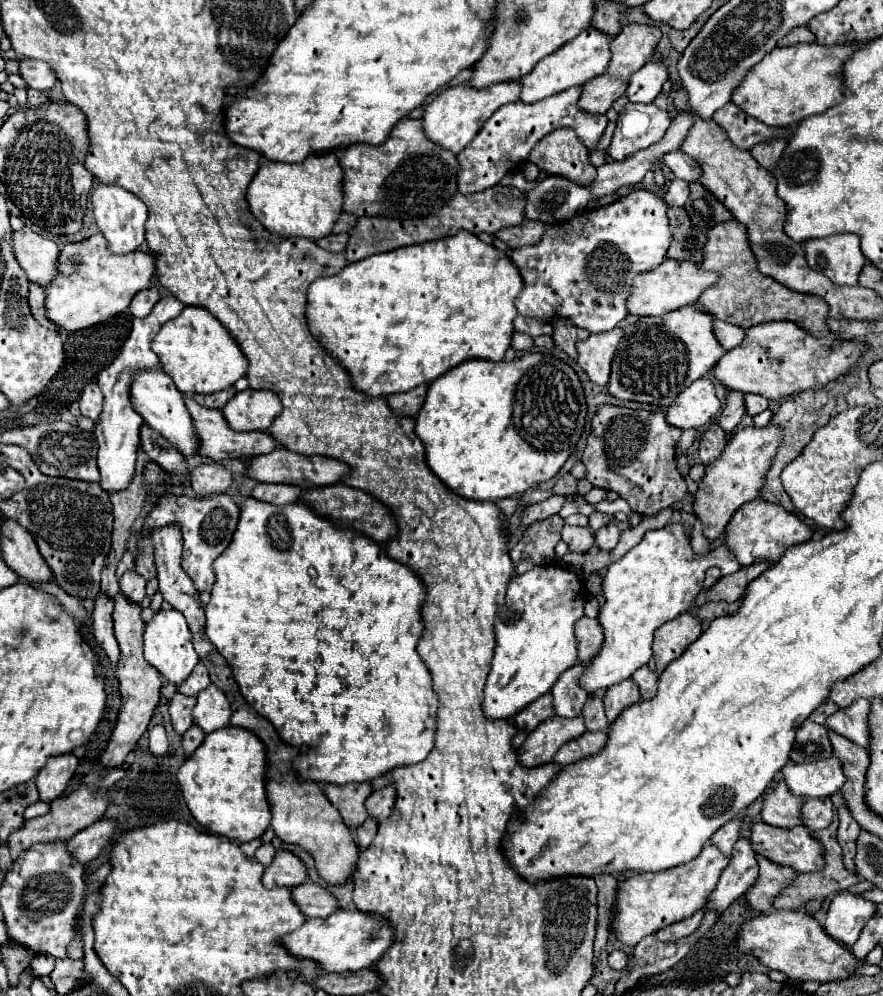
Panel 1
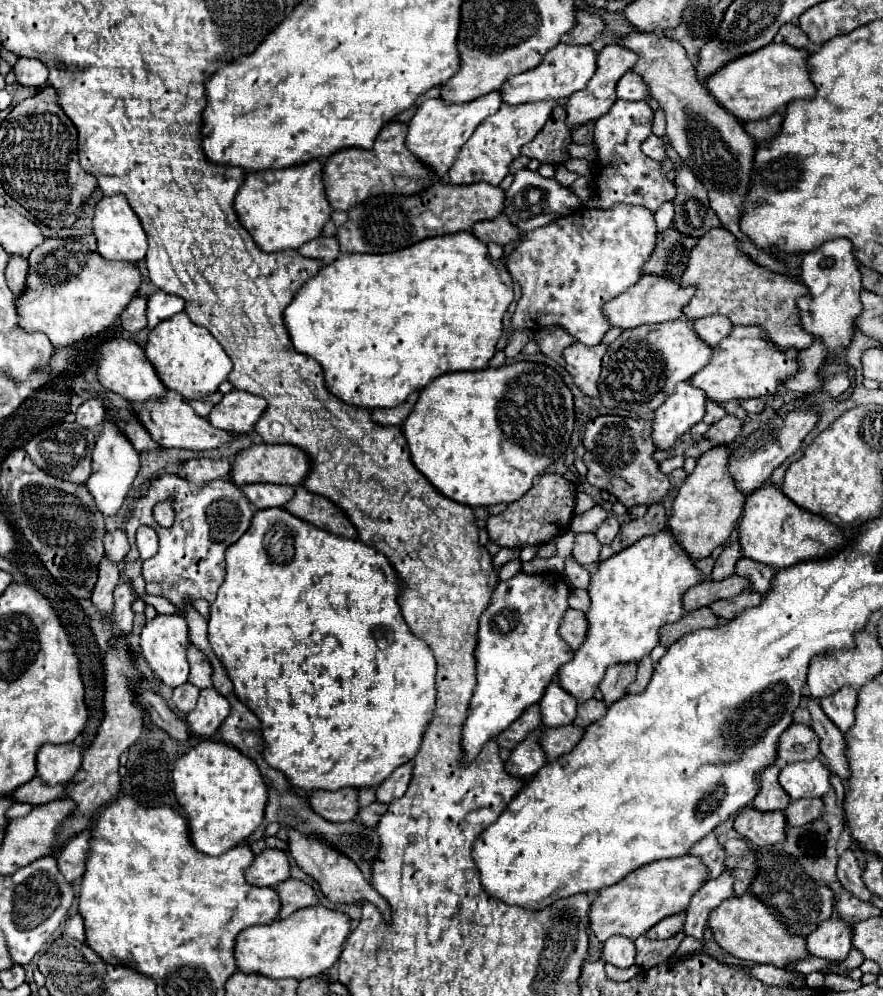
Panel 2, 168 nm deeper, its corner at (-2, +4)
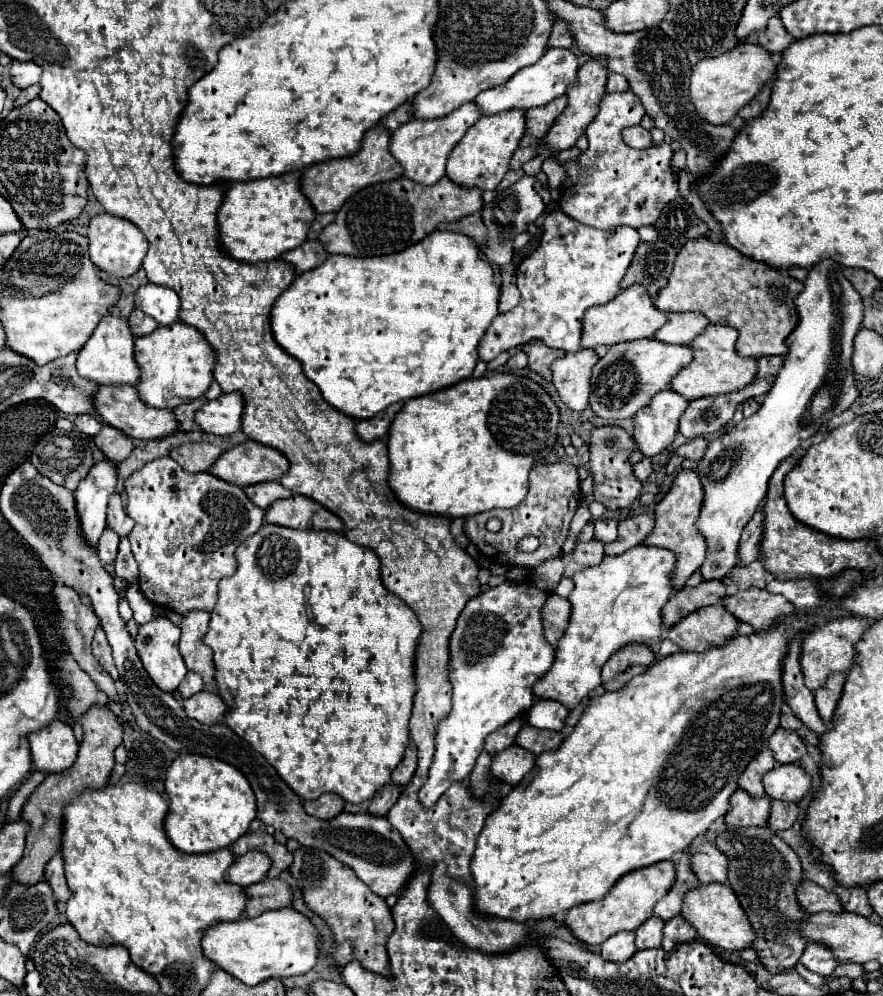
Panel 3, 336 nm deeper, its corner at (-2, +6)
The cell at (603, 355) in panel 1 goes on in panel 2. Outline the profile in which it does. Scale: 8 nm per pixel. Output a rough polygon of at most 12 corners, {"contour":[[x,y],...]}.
{"contour":[[573,344],[565,370],[583,396],[599,394],[597,380],[607,346]]}

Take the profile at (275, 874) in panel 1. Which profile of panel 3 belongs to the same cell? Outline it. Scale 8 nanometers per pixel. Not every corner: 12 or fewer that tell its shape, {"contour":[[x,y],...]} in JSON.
{"contour":[[249,850],[225,878],[243,888],[265,880],[271,858]]}

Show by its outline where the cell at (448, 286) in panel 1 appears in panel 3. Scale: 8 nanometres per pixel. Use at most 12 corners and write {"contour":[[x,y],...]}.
{"contour":[[465,234],[329,256],[271,310],[333,408],[469,378],[501,272]]}

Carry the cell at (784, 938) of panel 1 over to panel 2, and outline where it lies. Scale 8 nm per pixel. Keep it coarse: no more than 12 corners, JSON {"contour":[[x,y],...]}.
{"contour":[[749,892],[707,924],[739,960],[783,968],[807,956],[773,908]]}

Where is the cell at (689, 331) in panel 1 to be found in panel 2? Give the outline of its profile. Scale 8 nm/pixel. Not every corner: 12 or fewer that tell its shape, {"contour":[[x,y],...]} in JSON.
{"contour":[[691,320],[621,332],[597,382],[607,408],[653,412],[711,348]]}

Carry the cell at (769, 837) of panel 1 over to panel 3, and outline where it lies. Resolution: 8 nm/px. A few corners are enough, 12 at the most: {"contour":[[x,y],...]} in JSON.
{"contour":[[731,796],[731,828],[767,828],[771,800]]}

